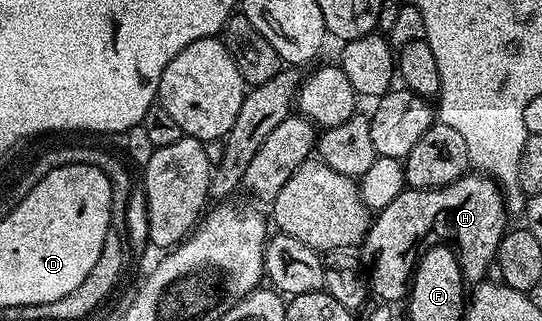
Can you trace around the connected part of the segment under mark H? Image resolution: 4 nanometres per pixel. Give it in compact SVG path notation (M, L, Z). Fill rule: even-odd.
M472 171L441 189L409 189L375 214L362 242L362 261L373 298L400 303L407 298L416 264L428 249L445 244L456 250L464 280L485 280L486 269L496 259L500 240L506 232L506 206L499 185ZM400 301L400 302L396 302Z

